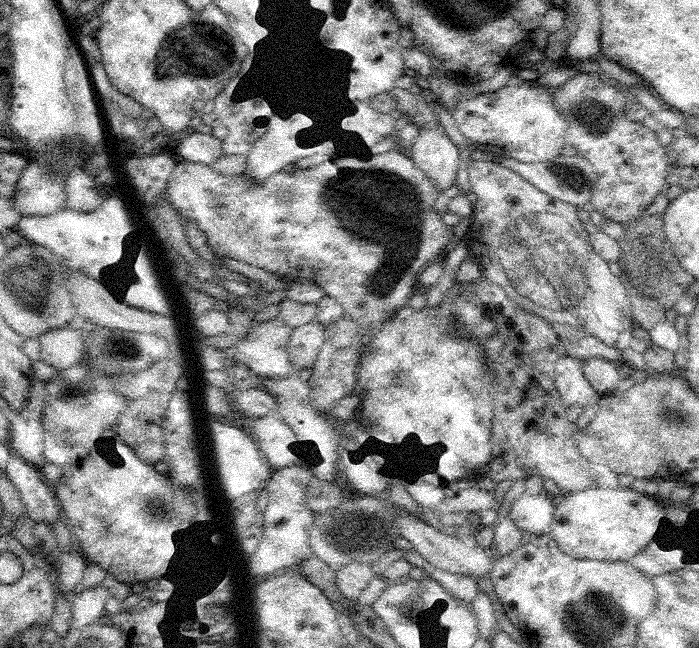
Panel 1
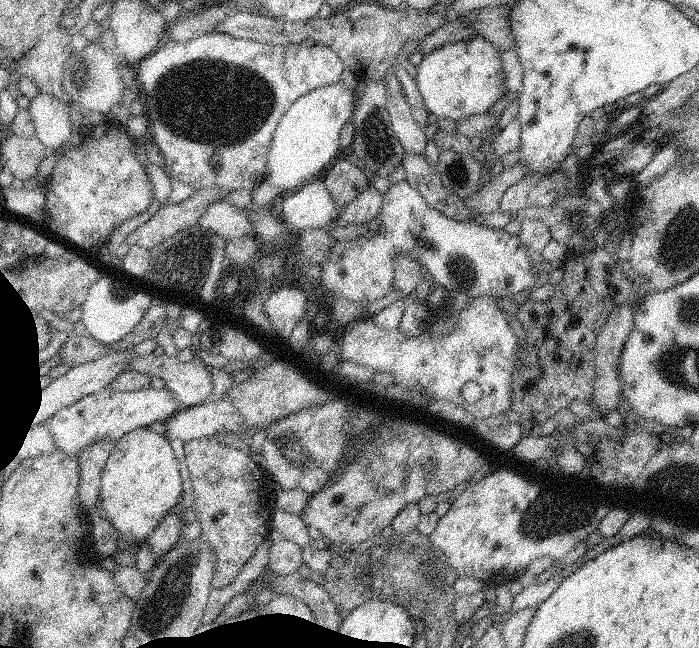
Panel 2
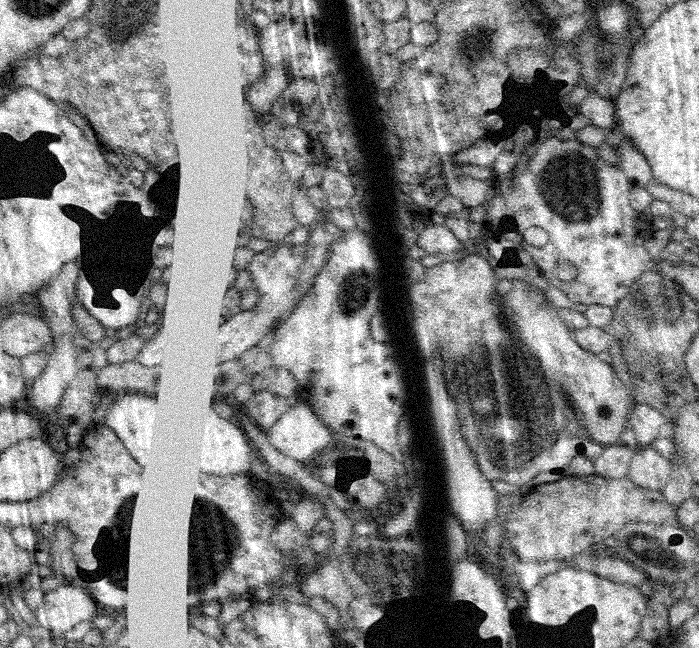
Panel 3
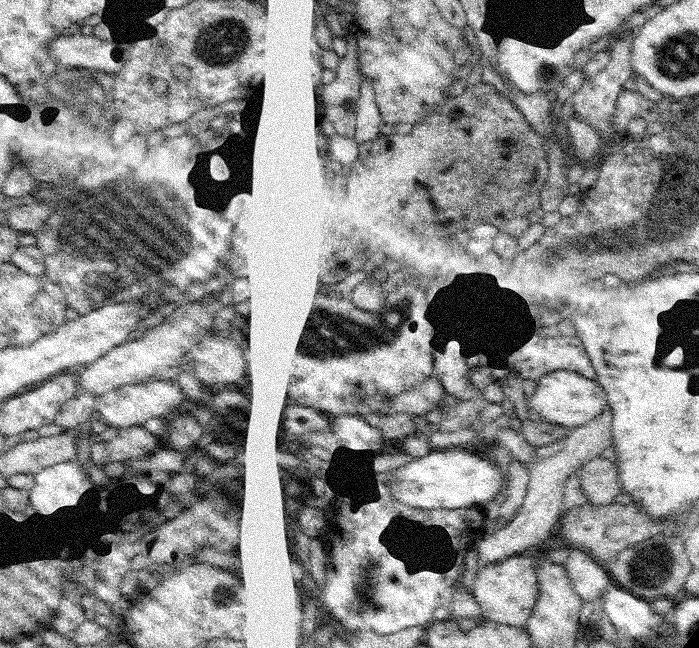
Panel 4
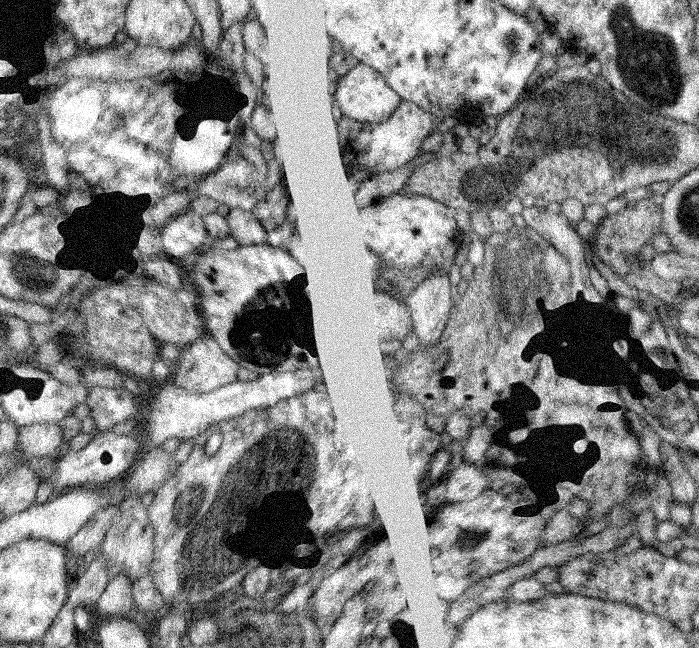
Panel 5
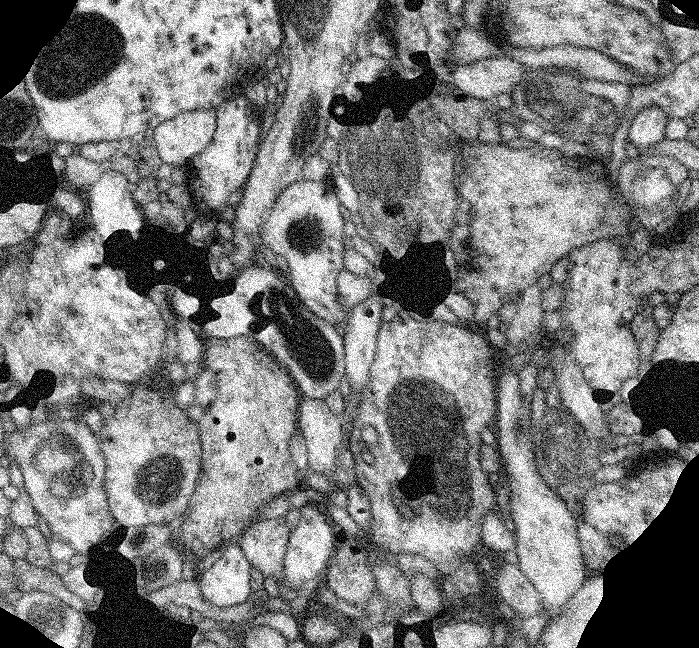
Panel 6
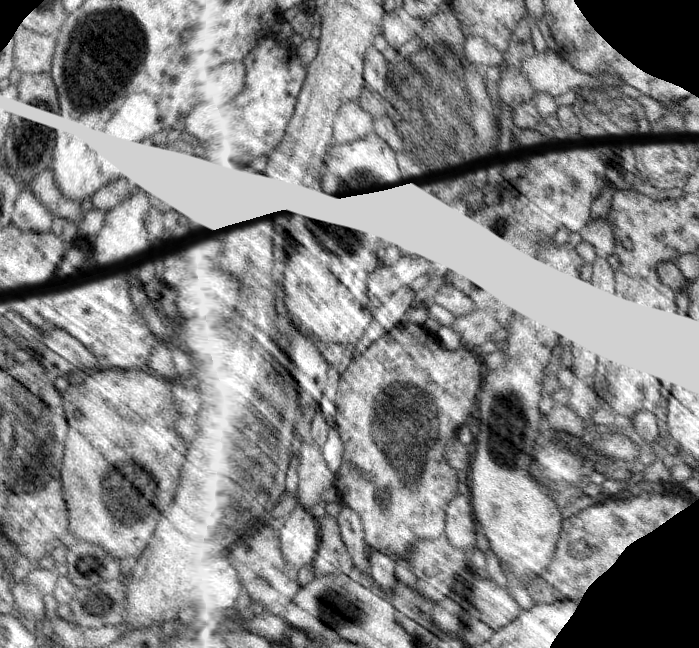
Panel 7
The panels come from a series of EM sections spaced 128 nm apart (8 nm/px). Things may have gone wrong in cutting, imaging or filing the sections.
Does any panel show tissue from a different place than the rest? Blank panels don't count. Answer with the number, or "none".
none

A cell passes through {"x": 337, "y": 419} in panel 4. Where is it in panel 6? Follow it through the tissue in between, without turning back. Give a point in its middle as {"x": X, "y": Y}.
{"x": 189, "y": 302}

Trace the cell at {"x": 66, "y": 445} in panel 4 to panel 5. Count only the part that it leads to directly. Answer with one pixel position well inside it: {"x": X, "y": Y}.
{"x": 43, "y": 440}

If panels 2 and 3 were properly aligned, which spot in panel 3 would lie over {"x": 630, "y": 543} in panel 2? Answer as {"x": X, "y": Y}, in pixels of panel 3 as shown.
{"x": 623, "y": 115}

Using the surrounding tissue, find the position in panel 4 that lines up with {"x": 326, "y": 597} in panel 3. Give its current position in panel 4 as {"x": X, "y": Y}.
{"x": 197, "y": 551}

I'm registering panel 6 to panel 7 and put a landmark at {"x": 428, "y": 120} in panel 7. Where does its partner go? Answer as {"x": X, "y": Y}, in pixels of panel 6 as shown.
{"x": 374, "y": 149}

